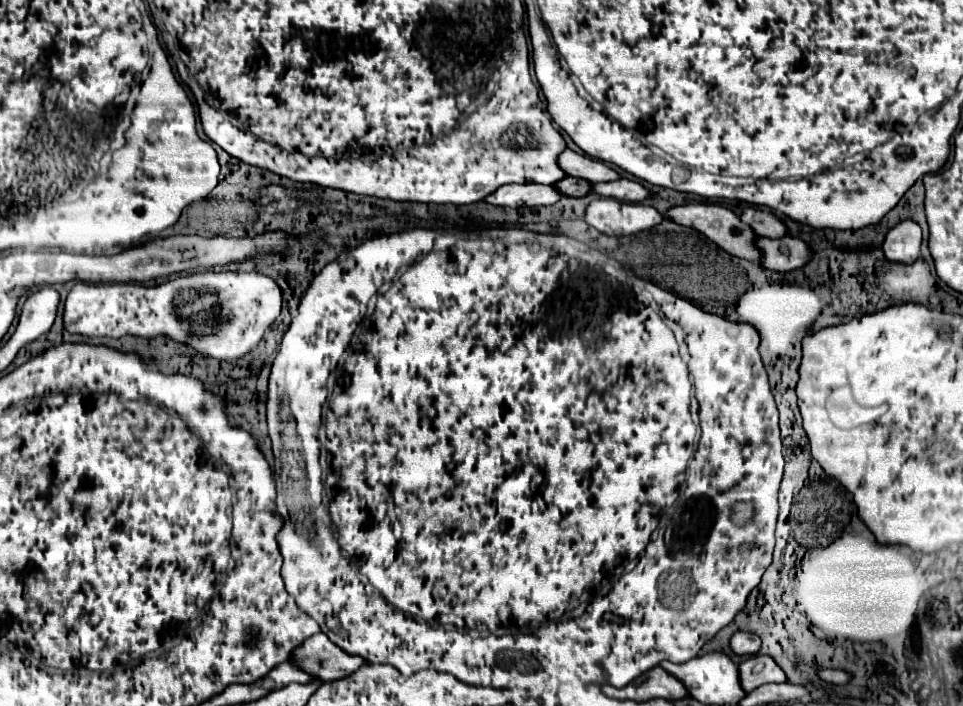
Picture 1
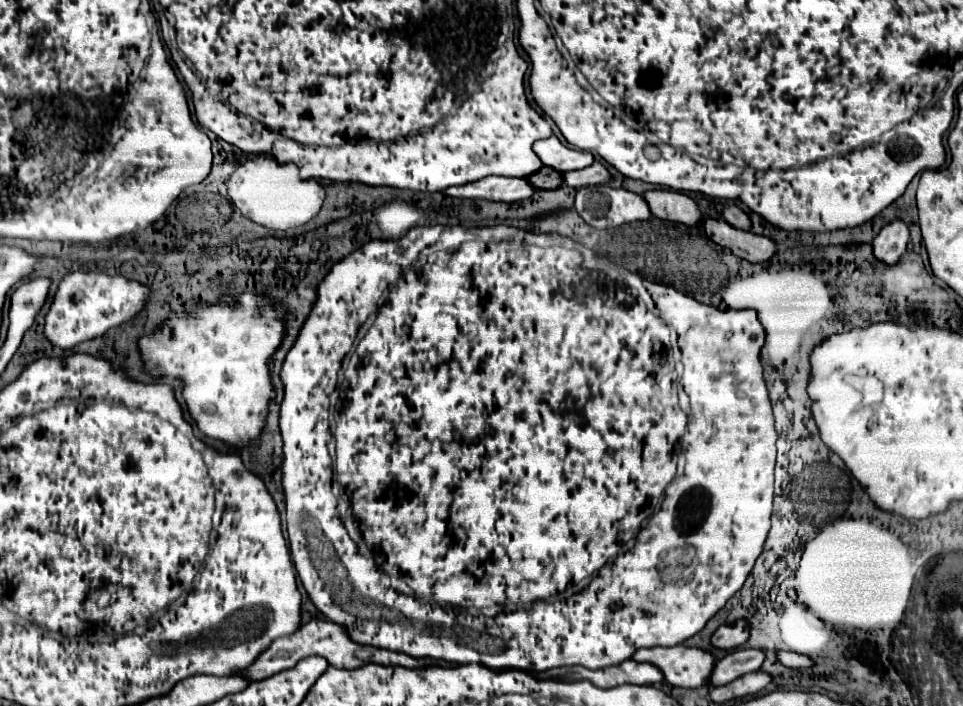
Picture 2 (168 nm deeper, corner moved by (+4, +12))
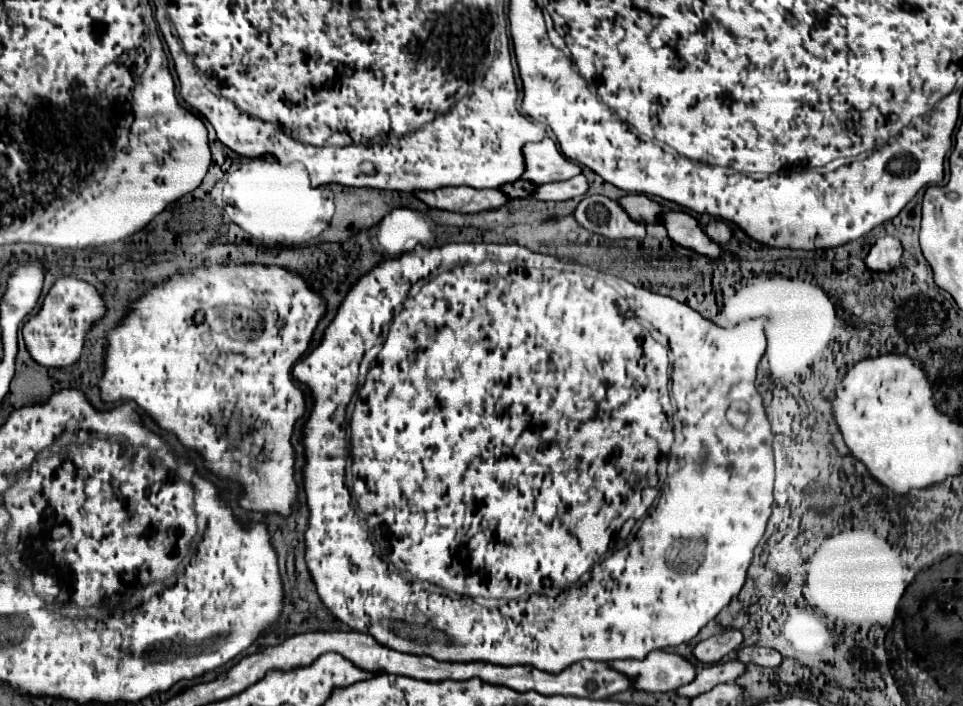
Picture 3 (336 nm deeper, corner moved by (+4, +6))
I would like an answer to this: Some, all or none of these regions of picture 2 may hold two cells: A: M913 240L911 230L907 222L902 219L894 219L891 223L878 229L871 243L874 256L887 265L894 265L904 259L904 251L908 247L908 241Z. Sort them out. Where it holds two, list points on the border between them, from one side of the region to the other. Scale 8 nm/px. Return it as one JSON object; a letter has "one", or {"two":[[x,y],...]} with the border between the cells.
{"A":"one"}

